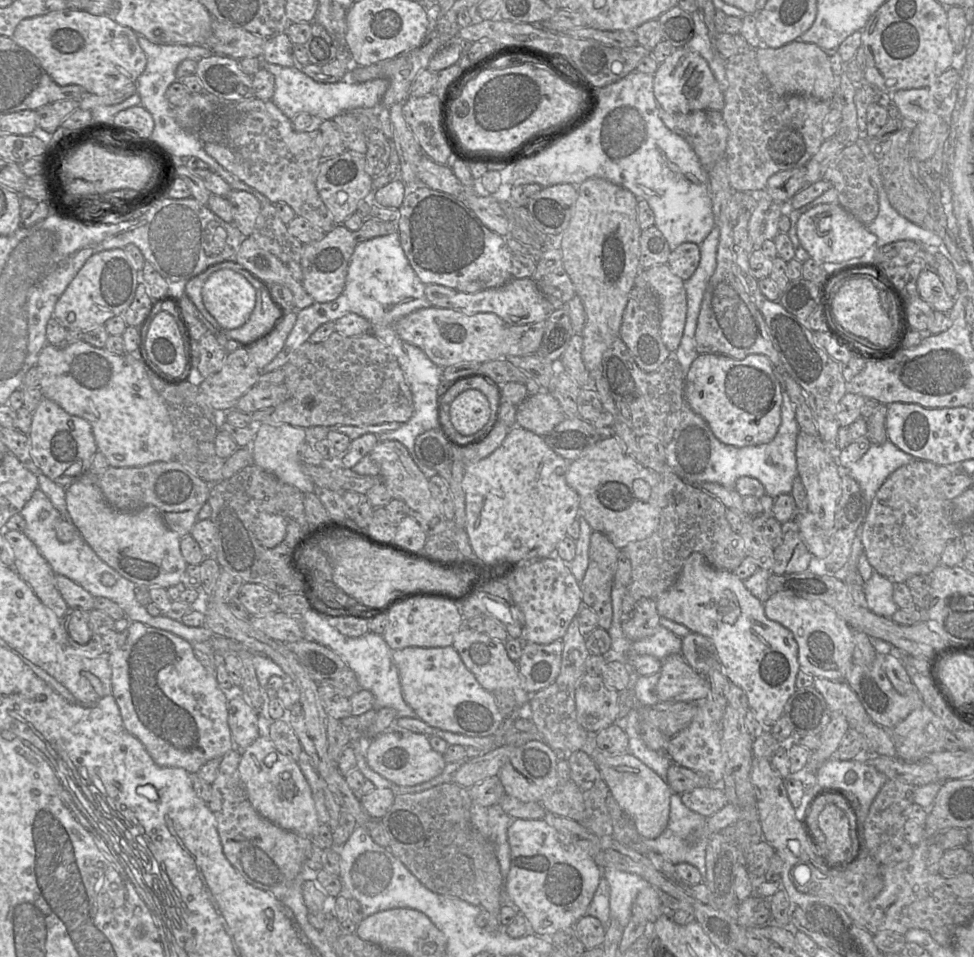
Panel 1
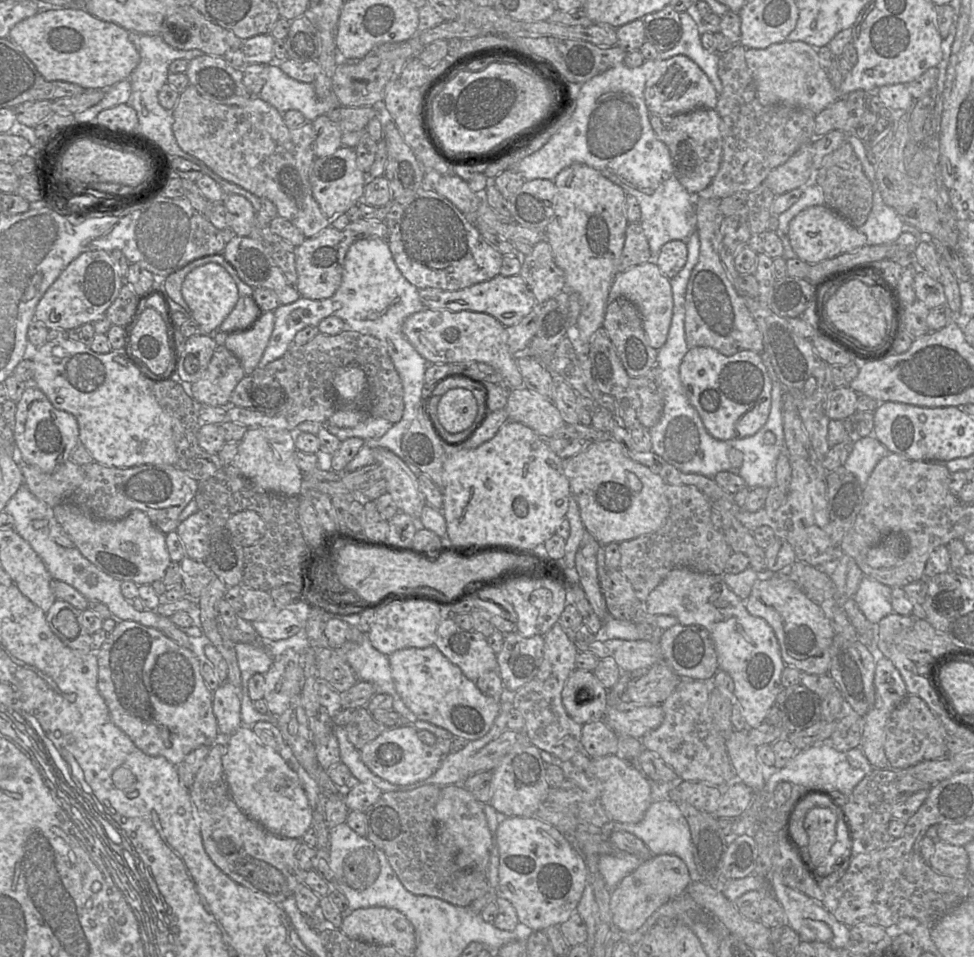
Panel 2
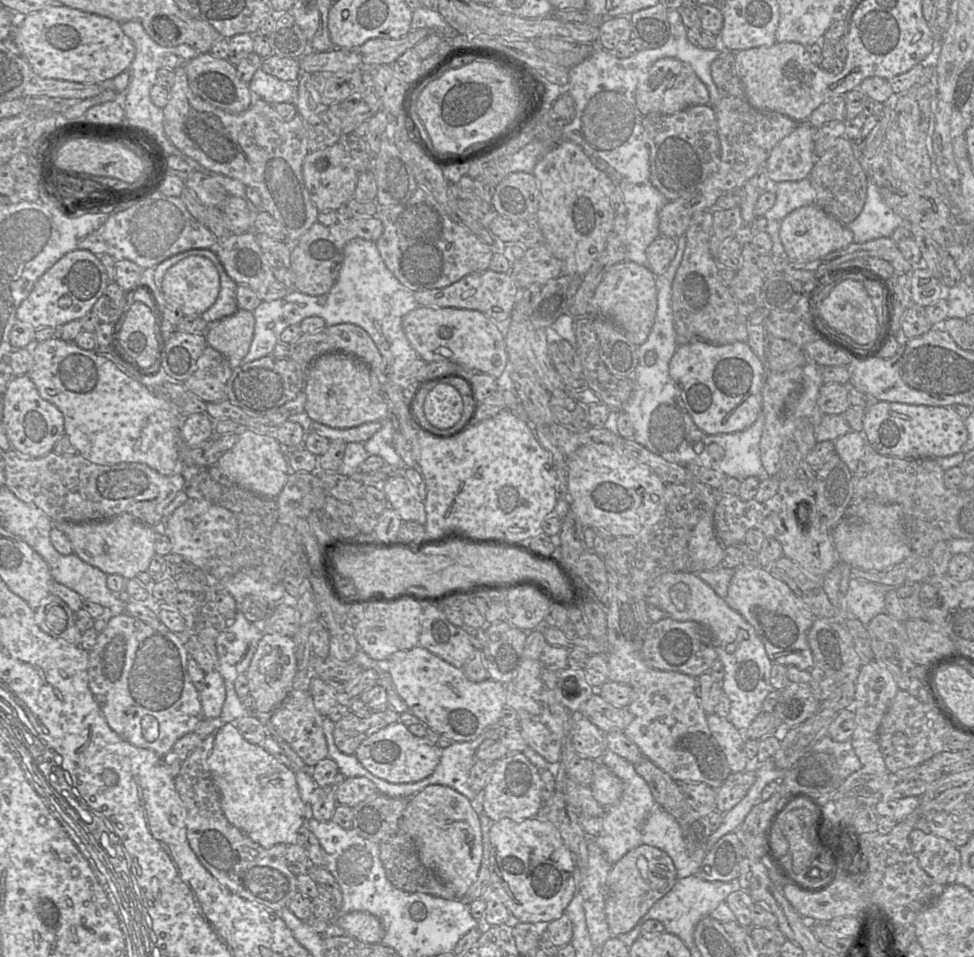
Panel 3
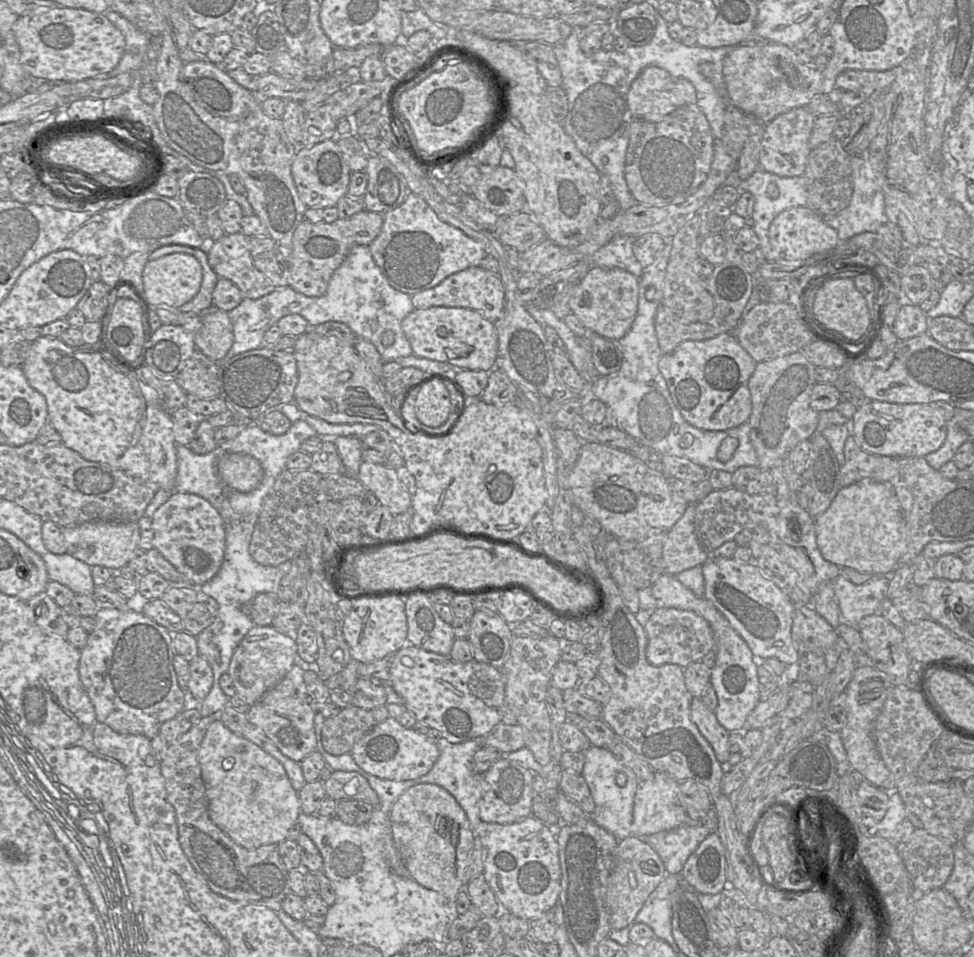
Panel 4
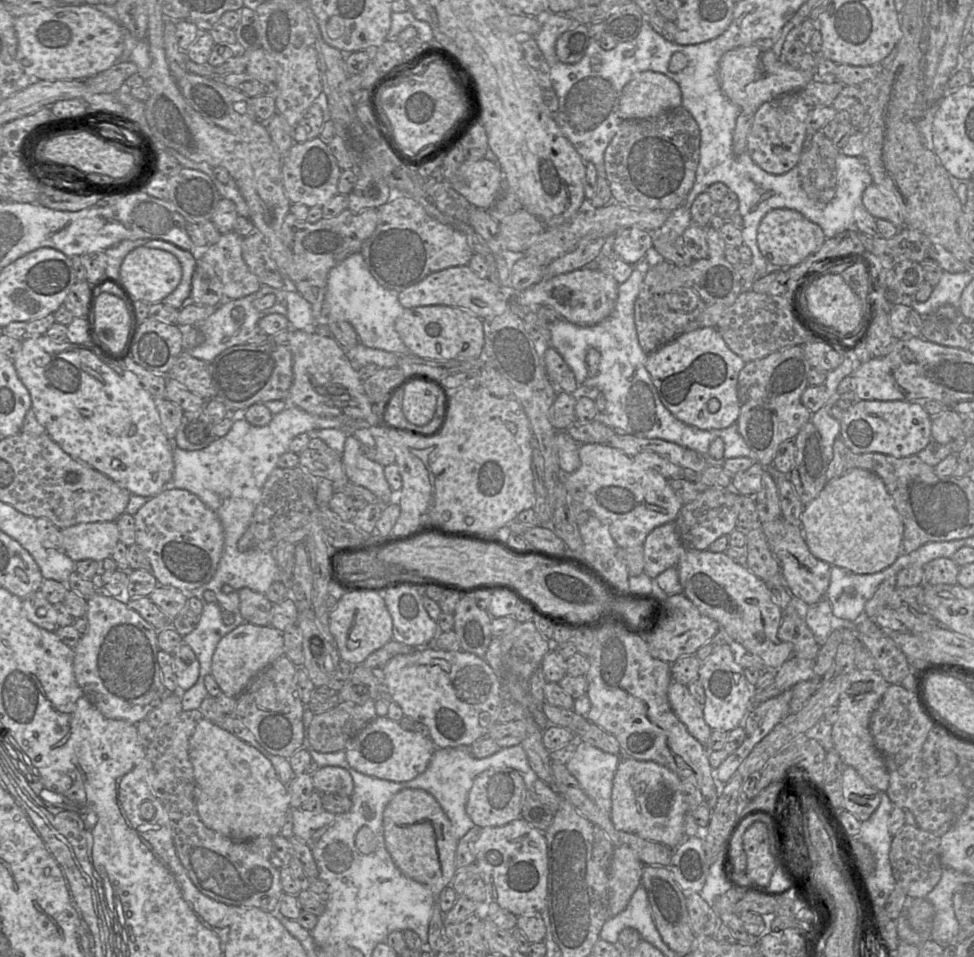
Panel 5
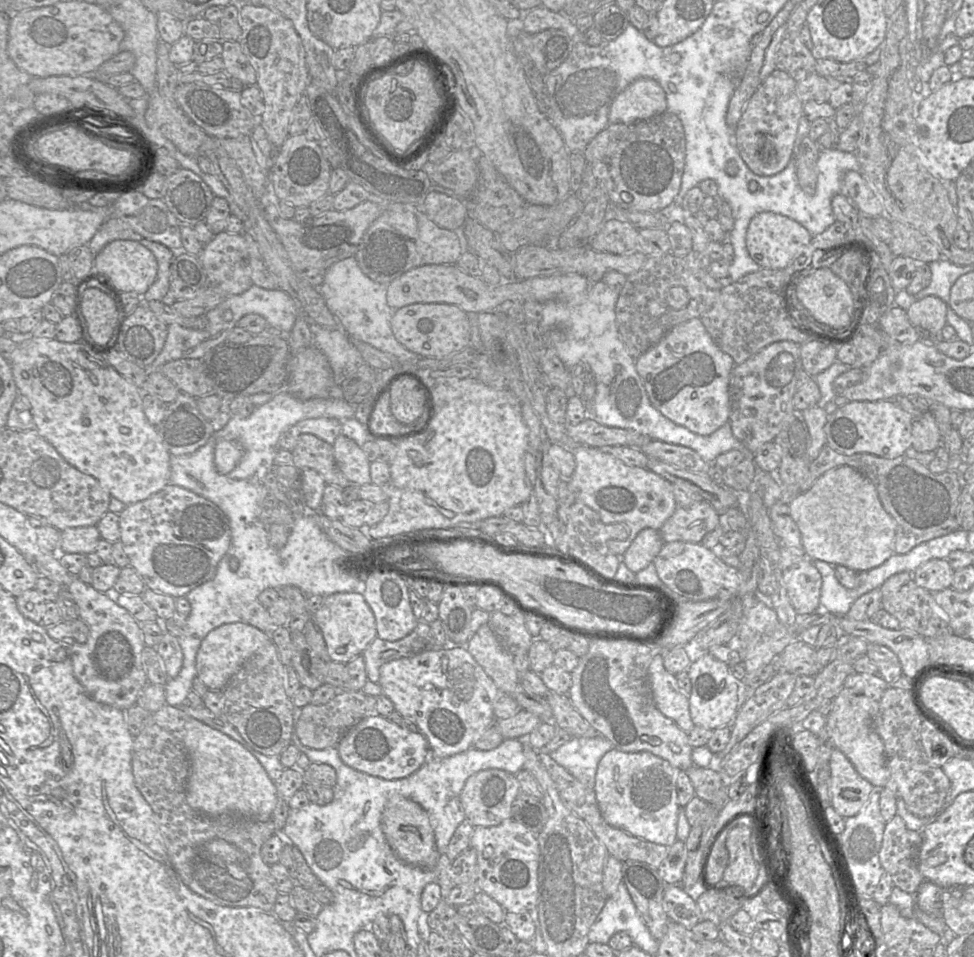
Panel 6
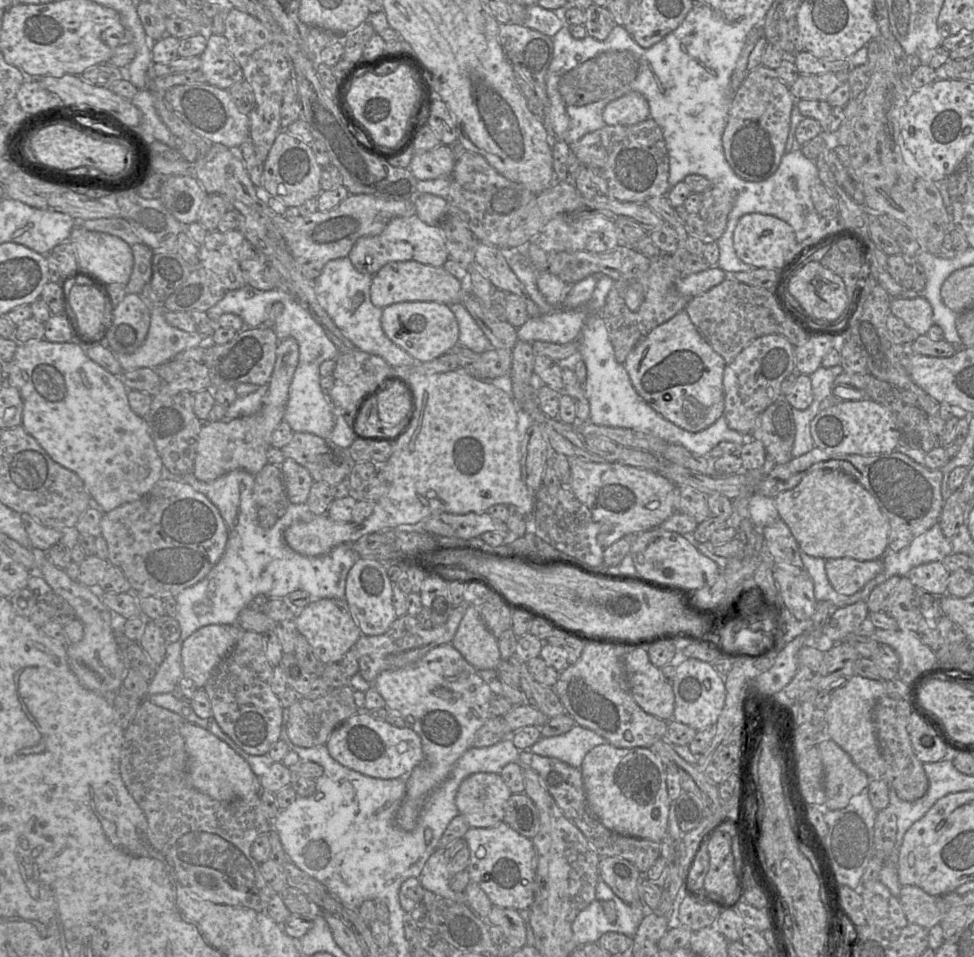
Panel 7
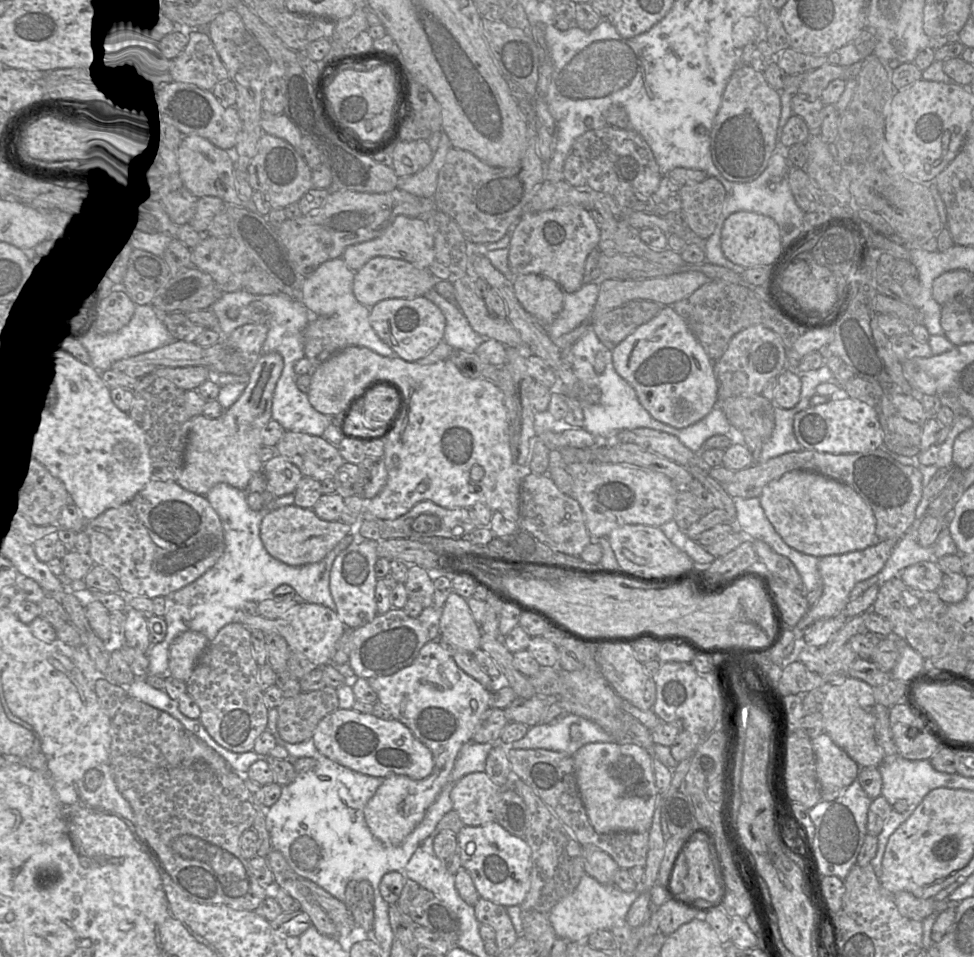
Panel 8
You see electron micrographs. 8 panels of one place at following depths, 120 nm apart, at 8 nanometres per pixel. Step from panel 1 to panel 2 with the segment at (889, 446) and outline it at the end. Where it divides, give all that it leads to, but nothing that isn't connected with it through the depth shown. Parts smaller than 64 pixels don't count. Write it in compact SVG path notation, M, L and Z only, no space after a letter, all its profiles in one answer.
M874 436L856 437L844 467L865 485L878 462L890 453Z

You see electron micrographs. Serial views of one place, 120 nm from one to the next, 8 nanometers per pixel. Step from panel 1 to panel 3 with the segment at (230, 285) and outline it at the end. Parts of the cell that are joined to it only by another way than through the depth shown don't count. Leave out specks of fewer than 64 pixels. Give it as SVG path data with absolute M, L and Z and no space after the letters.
M202 256L186 257L170 267L162 280L161 293L167 305L184 315L201 315L216 301L220 291L220 277L211 260Z

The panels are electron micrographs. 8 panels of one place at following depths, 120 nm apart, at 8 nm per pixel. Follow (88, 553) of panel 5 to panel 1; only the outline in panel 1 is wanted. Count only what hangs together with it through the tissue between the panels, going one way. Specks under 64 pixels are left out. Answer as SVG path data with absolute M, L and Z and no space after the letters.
M76 481L65 489L72 523L107 565L136 586L167 589L180 584L188 565L181 554L181 537L168 528L159 509L144 506L135 511L117 510L106 502L93 483Z

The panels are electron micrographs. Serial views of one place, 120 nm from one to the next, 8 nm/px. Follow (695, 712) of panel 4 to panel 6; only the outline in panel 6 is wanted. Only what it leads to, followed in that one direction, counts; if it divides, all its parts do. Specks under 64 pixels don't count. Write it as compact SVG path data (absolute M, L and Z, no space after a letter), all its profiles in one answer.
M662 651L656 653L649 666L649 680L655 705L684 732L691 731L693 723L688 695L679 688L675 676L663 665Z

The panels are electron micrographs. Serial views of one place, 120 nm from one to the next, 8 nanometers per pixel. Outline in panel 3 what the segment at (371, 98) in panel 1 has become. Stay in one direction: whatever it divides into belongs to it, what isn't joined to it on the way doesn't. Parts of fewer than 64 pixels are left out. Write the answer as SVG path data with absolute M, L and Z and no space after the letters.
M259 68L248 84L256 98L275 105L278 103L293 103L296 99L296 83L282 81L267 74Z

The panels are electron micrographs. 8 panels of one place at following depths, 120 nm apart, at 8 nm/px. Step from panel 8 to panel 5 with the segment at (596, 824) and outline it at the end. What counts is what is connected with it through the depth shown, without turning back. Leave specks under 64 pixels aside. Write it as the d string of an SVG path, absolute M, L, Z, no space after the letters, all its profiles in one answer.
M630 757L620 758L613 779L610 819L623 832L675 849L685 838L685 807L680 794L680 778L668 768Z

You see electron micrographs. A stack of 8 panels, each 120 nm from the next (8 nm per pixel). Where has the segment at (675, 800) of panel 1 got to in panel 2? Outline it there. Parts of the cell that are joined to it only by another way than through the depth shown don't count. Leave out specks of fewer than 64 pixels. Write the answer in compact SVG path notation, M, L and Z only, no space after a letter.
M670 799L652 803L643 819L636 823L609 821L600 828L603 837L609 837L615 831L624 831L642 840L653 855L674 855L682 859L688 867L692 882L701 882L702 877L696 866L693 853L689 825L678 805Z

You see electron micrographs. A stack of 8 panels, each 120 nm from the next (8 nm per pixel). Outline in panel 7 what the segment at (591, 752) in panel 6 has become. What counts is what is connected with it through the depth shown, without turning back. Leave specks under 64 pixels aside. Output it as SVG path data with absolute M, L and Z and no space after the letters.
M574 725L567 733L554 737L541 737L528 751L553 757L580 769L586 754L596 746L608 743L597 733L579 725Z

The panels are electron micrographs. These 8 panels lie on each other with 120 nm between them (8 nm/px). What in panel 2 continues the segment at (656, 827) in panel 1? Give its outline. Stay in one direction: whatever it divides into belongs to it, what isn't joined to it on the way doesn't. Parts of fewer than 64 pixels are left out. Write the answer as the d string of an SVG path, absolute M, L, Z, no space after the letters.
M613 755L591 758L593 773L599 781L599 801L611 821L636 824L640 822L650 805L651 782L636 767Z

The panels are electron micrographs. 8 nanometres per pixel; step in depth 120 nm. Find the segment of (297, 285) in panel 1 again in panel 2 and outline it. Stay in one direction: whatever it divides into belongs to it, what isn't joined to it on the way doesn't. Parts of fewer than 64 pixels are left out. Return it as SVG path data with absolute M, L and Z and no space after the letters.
M235 236L225 246L222 256L245 284L274 291L280 305L291 304L301 297L275 264L269 251L257 240Z

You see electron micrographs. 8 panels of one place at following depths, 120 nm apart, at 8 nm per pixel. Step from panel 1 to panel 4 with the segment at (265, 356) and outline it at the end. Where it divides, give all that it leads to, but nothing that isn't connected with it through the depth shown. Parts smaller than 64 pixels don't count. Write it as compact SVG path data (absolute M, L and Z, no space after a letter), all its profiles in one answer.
M211 307L206 314L198 314L202 319L201 328L194 333L194 342L196 350L203 353L205 356L213 361L220 361L229 353L233 342L233 324L228 316L228 313L223 310Z

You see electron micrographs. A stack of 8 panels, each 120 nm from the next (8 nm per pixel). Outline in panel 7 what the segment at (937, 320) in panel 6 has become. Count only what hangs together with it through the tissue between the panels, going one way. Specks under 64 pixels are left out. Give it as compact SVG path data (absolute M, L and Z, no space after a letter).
M918 296L915 298L892 298L890 313L900 319L917 335L926 335L934 324L933 311L929 301Z

